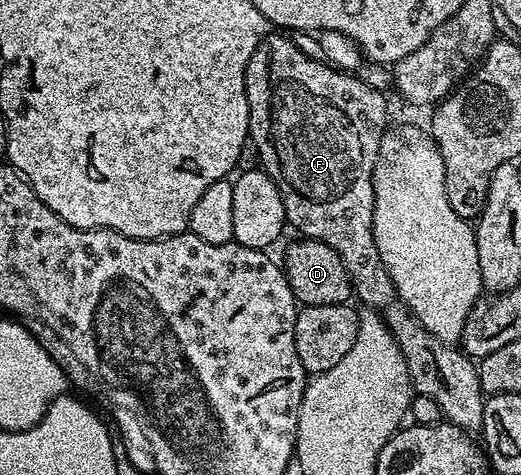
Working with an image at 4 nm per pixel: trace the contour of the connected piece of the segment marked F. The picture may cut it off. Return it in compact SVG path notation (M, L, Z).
M269 33L265 35L263 41L258 45L258 49L254 49L254 57L250 57L250 61L246 65L246 77L244 78L246 101L248 102L248 133L250 143L251 146L256 146L256 151L260 154L259 166L274 181L274 185L278 185L278 189L282 193L282 205L284 206L284 218L287 226L291 230L293 227L294 230L300 231L296 233L299 233L303 238L317 239L326 245L330 245L330 249L334 249L334 253L338 253L338 257L342 257L342 265L348 271L348 277L352 281L352 290L355 298L357 300L360 298L367 308L377 312L388 327L388 332L394 337L394 341L406 361L406 369L412 382L413 392L417 395L433 398L438 404L438 409L442 409L444 419L449 423L453 423L455 427L460 427L463 431L469 433L479 432L484 425L484 400L486 396L484 390L480 387L480 373L477 364L469 356L465 355L463 350L457 349L453 344L444 343L436 335L431 335L412 316L412 310L398 298L394 281L378 253L378 245L374 245L374 233L372 232L372 222L374 221L374 185L372 184L372 174L376 168L376 160L380 158L380 143L384 139L386 128L389 126L389 124L387 125L388 103L384 100L385 92L377 89L372 83L370 85L363 83L360 79L355 79L358 78L355 74L344 70L337 70L319 58L316 58L317 60L311 59L298 44L291 43L287 37L289 38L284 33Z

